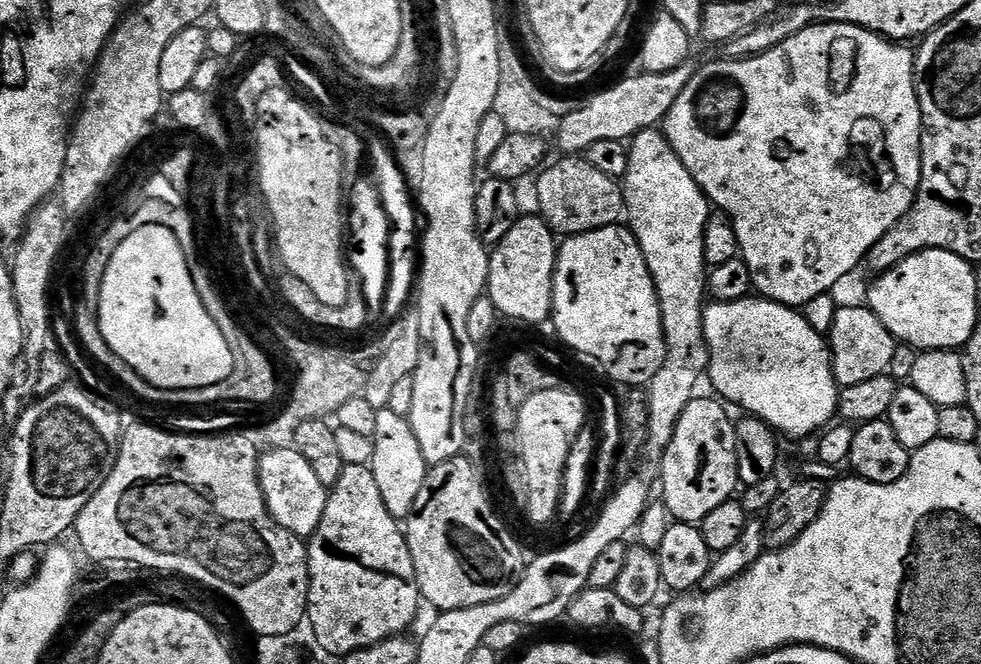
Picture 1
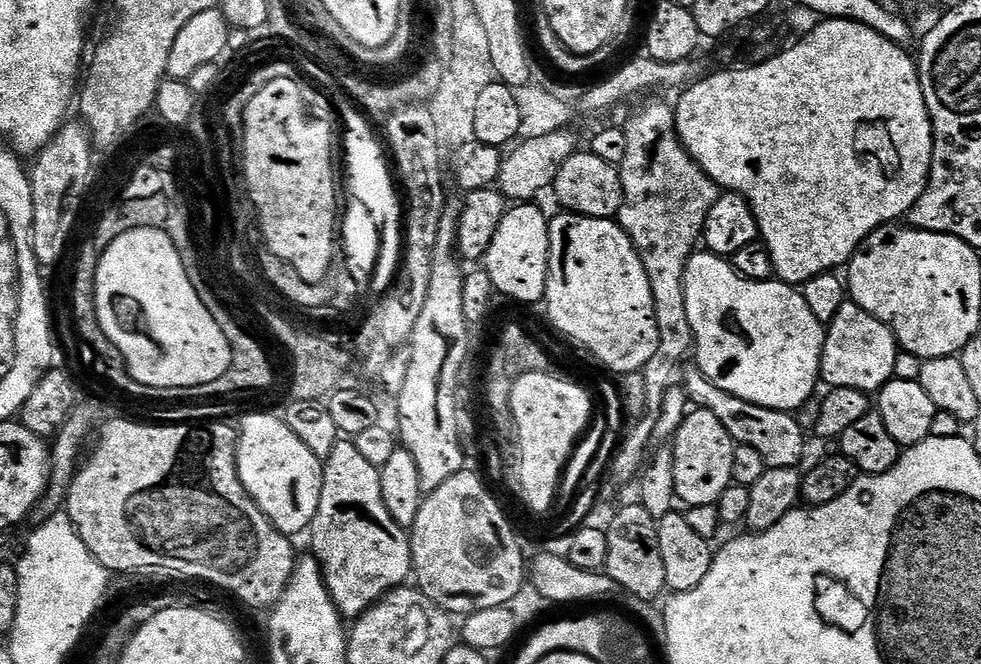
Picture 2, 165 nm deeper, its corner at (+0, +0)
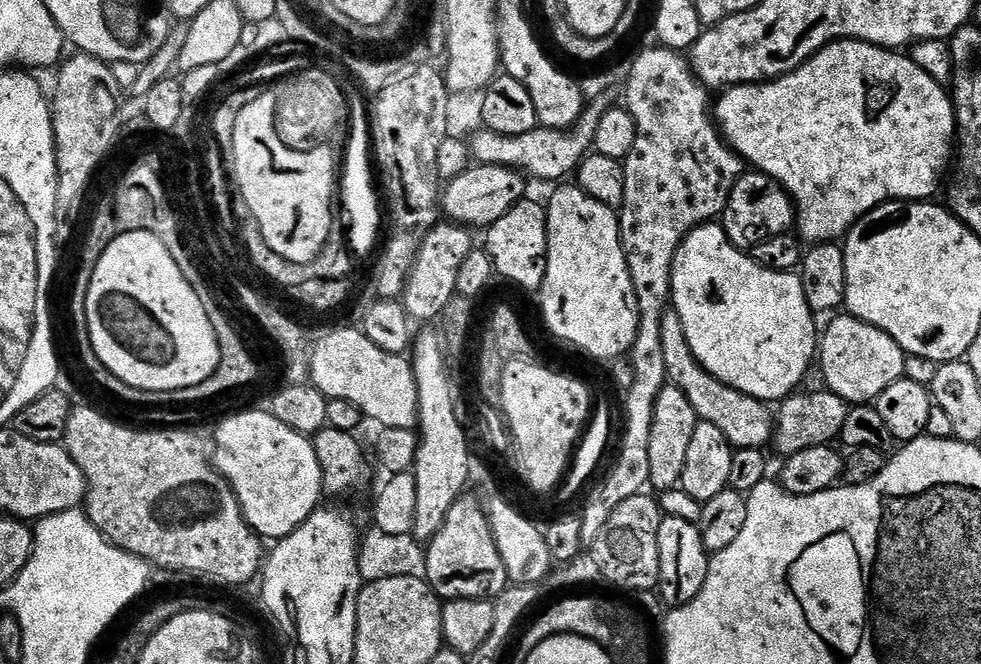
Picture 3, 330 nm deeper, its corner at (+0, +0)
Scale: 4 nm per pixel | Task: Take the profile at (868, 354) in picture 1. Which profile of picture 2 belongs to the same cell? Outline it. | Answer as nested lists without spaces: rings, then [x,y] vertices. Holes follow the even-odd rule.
[[[846,302],[826,328],[820,359],[821,381],[825,385],[828,383],[829,389],[849,388],[869,394],[879,393],[894,377],[897,351],[896,335],[883,322],[857,304]]]

